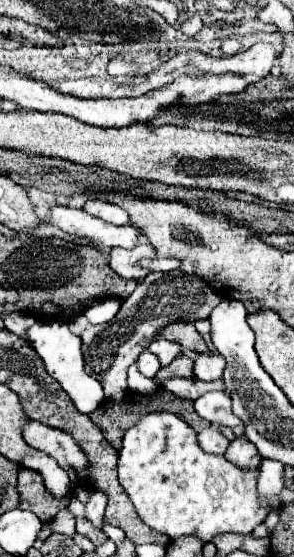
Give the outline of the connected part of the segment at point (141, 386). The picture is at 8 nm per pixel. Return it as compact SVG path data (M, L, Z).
M133 364L131 368L129 368L129 390L133 390L133 392L137 392L137 394L143 394L143 396L153 396L153 394L157 394L157 390L159 390L159 386L151 380L151 378L145 378L139 370L137 370L137 366Z

